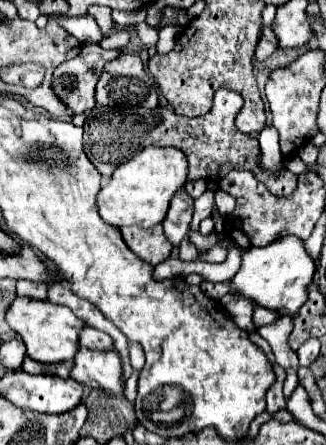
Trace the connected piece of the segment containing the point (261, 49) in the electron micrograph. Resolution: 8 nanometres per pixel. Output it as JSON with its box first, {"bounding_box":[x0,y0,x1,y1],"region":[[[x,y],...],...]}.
{"bounding_box":[255,26,279,62],"region":[[[263,26],[259,42],[257,42],[257,48],[255,48],[255,60],[263,62],[267,56],[273,54],[273,50],[277,50],[277,46],[279,44],[277,44],[277,38],[275,38],[271,26]]]}

